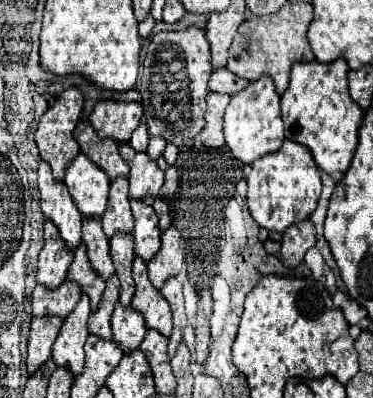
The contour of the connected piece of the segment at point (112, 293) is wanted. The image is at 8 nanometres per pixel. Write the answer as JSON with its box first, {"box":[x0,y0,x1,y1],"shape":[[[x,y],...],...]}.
{"box":[88,277,120,339],"shape":[[[110,277],[106,281],[106,289],[104,289],[104,297],[98,305],[98,311],[90,315],[88,319],[88,331],[90,335],[96,335],[100,339],[112,339],[112,329],[110,329],[110,317],[114,311],[114,305],[118,301],[118,289],[120,289],[120,281],[118,277]]]}

